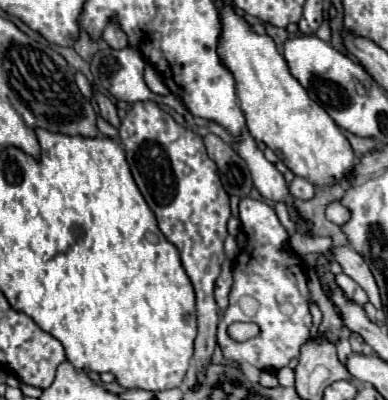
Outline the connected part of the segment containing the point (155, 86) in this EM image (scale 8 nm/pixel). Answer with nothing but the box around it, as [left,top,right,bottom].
[143,65,170,95]

